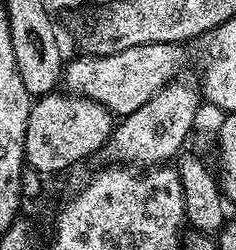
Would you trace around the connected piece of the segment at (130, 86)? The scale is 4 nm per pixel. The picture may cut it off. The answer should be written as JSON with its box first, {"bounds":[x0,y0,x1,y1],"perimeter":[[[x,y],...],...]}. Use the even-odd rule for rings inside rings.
{"bounds":[88,43,182,117],"perimeter":[[[173,43],[140,44],[115,55],[102,56],[102,65],[94,57],[92,91],[88,97],[103,104],[113,116],[123,117],[132,114],[163,90],[165,80],[172,69],[176,70],[176,64],[180,63],[182,58],[180,51],[174,48]],[[108,75],[118,75],[118,77],[114,77],[116,81],[112,81]]]}

